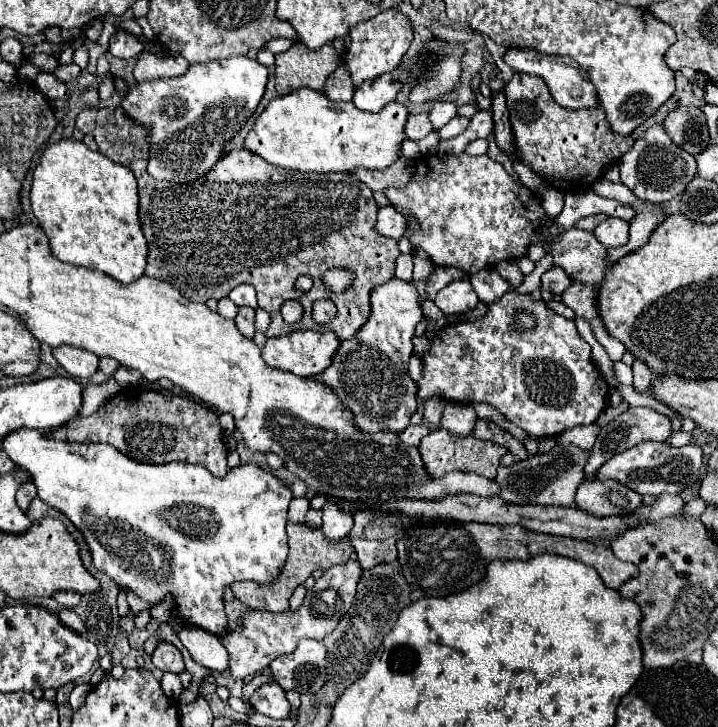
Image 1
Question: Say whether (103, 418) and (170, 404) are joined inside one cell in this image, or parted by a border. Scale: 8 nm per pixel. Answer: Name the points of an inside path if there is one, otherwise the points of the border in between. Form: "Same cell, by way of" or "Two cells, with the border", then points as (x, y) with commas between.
Same cell, by way of (135, 418)

